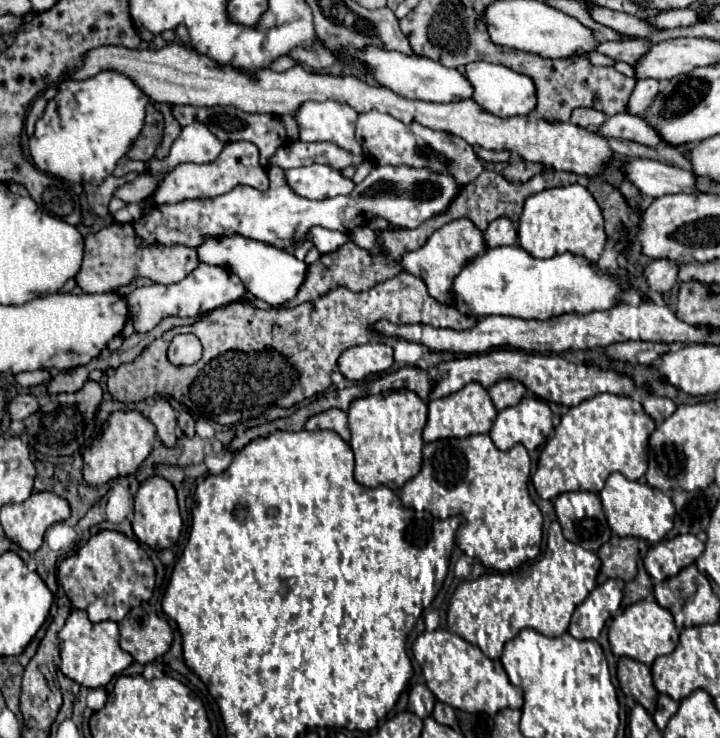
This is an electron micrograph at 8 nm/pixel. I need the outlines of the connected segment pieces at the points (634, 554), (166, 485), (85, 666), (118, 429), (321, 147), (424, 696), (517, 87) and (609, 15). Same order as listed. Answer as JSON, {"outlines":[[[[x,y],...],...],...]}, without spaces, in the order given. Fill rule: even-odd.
{"outlines":[[[[612,536],[608,544],[604,544],[598,550],[598,558],[602,560],[598,584],[602,584],[608,578],[620,578],[628,582],[636,576],[636,564],[640,558],[638,540],[632,536],[626,536],[626,538]]],[[[150,476],[146,478],[136,496],[134,496],[134,520],[132,520],[132,528],[134,528],[134,534],[136,538],[142,542],[142,544],[148,544],[156,550],[162,550],[162,548],[170,548],[178,536],[180,536],[180,530],[182,530],[182,518],[180,518],[180,510],[178,510],[178,500],[176,500],[176,490],[174,486],[164,478],[164,476]]],[[[72,610],[72,614],[68,616],[58,638],[60,638],[60,656],[62,656],[60,670],[62,670],[62,674],[86,688],[106,686],[114,676],[122,674],[134,662],[134,658],[118,646],[118,638],[120,638],[118,624],[112,620],[92,624],[84,610]]],[[[128,410],[128,412],[112,412],[108,416],[108,426],[102,432],[100,438],[96,438],[84,452],[84,480],[92,486],[100,486],[116,476],[130,476],[138,470],[138,466],[148,458],[152,452],[156,438],[156,428],[154,424],[140,414],[138,410]]],[[[290,142],[276,150],[276,154],[270,158],[270,164],[276,164],[284,170],[296,168],[296,166],[310,166],[310,164],[330,164],[336,170],[342,170],[350,164],[358,166],[364,160],[364,156],[352,156],[350,152],[338,148],[332,142]]],[[[416,684],[410,690],[410,702],[408,702],[408,710],[412,710],[414,714],[418,714],[420,718],[426,718],[432,714],[432,708],[436,704],[434,694],[426,688],[426,684]]],[[[470,62],[466,64],[466,76],[474,86],[474,100],[488,112],[508,118],[508,116],[524,116],[536,108],[536,86],[534,80],[522,72],[516,72],[502,64],[490,62]]],[[[596,6],[596,8],[588,10],[588,14],[598,24],[608,26],[608,28],[620,32],[620,34],[626,34],[626,36],[650,36],[650,34],[658,32],[654,28],[648,28],[636,16],[630,16],[630,14],[624,14],[624,12],[616,12],[616,10],[610,10],[610,8]]]]}

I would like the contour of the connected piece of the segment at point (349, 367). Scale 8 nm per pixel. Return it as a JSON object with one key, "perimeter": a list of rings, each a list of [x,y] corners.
{"perimeter":[[[370,342],[364,346],[352,346],[338,358],[338,370],[348,378],[362,382],[370,376],[386,372],[394,364],[392,346],[386,342]]]}

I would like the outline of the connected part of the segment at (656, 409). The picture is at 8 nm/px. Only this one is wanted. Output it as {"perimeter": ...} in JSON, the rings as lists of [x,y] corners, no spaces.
{"perimeter":[[[654,394],[644,396],[642,398],[642,406],[648,412],[648,416],[654,418],[656,424],[662,424],[676,410],[676,404],[670,398],[660,398],[660,396],[654,396]]]}

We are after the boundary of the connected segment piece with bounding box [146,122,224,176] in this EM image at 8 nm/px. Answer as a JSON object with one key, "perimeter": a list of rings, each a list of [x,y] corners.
{"perimeter":[[[192,122],[190,126],[182,128],[180,136],[172,144],[170,154],[164,160],[152,158],[146,162],[146,172],[154,176],[164,170],[172,170],[182,162],[194,162],[194,164],[212,162],[218,158],[222,148],[224,142],[220,142],[204,124]]]}

